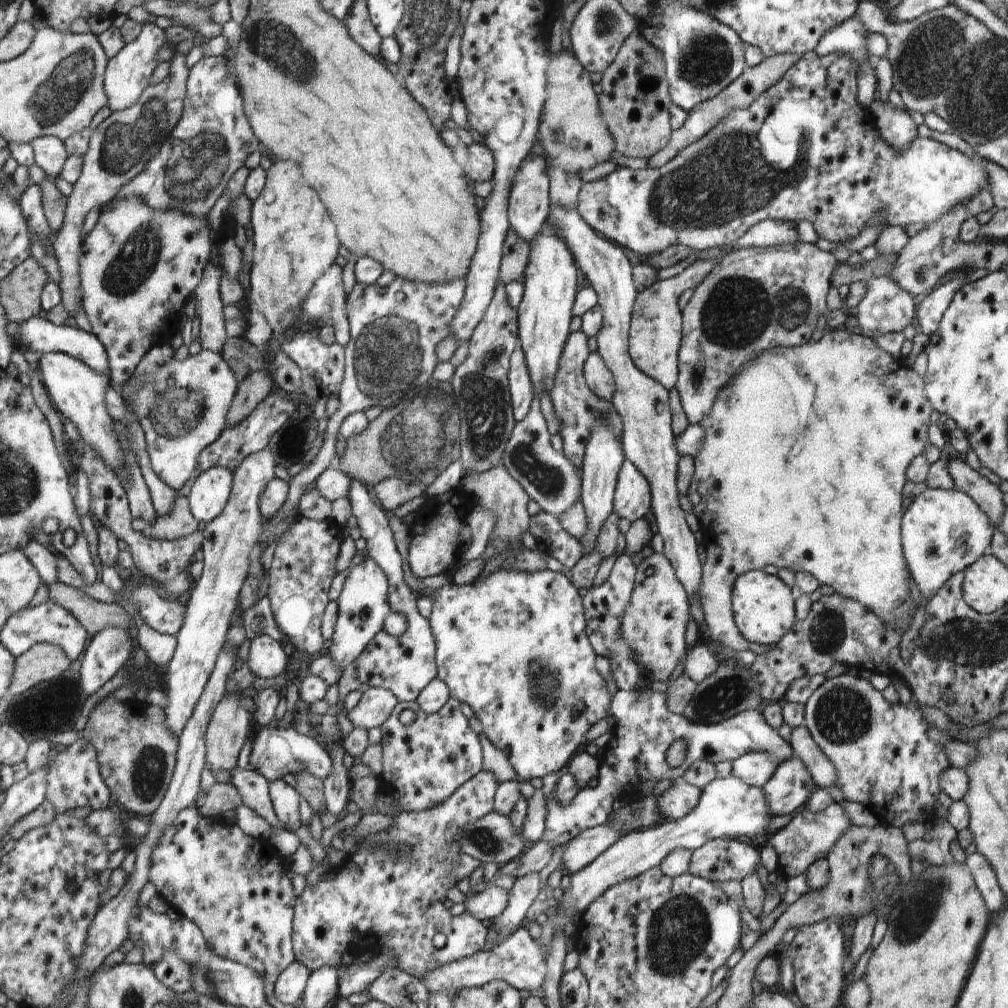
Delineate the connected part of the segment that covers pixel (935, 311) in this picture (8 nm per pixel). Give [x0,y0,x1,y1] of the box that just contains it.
[915,272,969,336]

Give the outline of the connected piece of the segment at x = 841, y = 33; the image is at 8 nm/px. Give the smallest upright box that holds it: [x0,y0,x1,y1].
[814,16,873,68]

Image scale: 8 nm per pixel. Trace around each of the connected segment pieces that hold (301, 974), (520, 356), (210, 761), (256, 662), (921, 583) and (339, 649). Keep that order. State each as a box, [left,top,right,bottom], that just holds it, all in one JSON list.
[[275,961,310,1006],[509,340,534,424],[206,693,250,771],[247,635,289,678],[900,489,994,661],[325,558,391,672]]

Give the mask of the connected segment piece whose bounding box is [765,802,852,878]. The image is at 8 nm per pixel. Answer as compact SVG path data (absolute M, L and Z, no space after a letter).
M839 803L828 805L824 810L814 813L810 811L800 811L783 826L776 834L768 835L765 843L772 845L778 855L778 866L787 878L805 874L806 869L818 859L826 858L830 847L837 842L852 826L847 813Z

